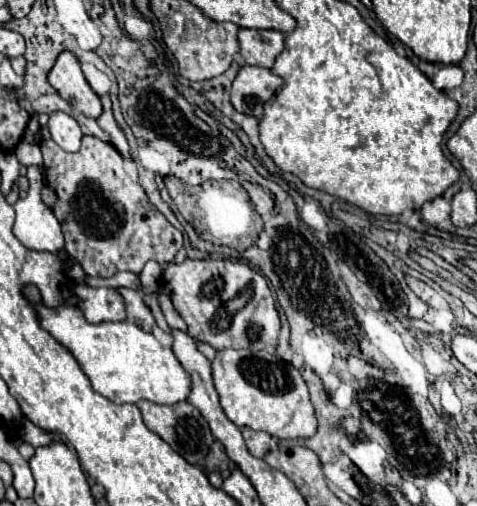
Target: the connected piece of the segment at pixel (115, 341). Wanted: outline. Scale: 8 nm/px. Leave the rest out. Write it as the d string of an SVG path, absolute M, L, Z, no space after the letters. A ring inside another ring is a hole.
M34 287L26 289L26 297L36 305L40 325L72 351L82 371L88 375L94 391L108 397L112 403L138 403L146 399L160 405L176 405L190 397L190 373L180 365L172 349L164 347L152 333L146 333L128 321L92 325L84 319L76 297L56 309L44 307L40 303L40 293Z

